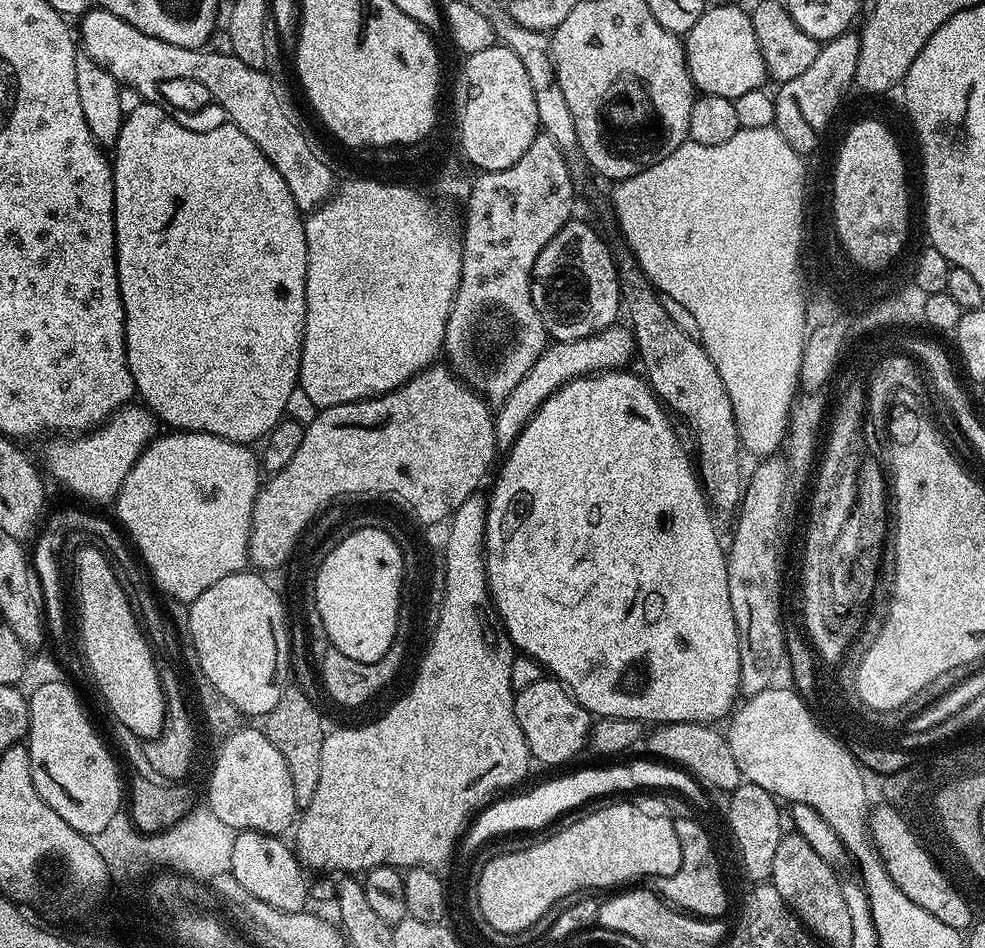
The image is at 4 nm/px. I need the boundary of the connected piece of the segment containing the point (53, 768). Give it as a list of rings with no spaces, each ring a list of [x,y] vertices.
[[[47,683],[28,696],[26,747],[34,786],[46,806],[50,806],[62,822],[93,838],[105,829],[110,818],[122,812],[120,772],[69,684]]]

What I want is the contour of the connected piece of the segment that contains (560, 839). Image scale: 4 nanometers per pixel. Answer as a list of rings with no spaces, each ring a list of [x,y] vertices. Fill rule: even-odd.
[[[617,802],[614,806],[606,806],[594,814],[586,814],[586,818],[574,822],[574,826],[566,826],[566,830],[553,831],[534,846],[523,848],[518,853],[502,854],[493,861],[485,862],[477,882],[477,898],[486,922],[494,930],[522,932],[528,927],[540,924],[559,900],[564,900],[583,888],[615,889],[617,886],[639,881],[636,880],[639,876],[663,878],[674,874],[681,862],[682,850],[678,846],[678,834],[674,834],[674,826],[669,817],[643,812],[636,804]]]

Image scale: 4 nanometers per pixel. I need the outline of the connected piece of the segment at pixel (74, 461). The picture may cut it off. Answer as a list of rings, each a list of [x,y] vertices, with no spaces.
[[[125,406],[116,411],[115,416],[111,416],[107,422],[100,425],[98,430],[83,433],[82,438],[56,438],[48,448],[48,457],[45,458],[43,467],[52,471],[52,476],[60,480],[64,488],[69,488],[76,496],[85,496],[88,500],[108,500],[115,501],[116,495],[120,493],[122,482],[126,474],[130,474],[132,464],[138,457],[143,454],[153,439],[152,424],[153,417],[147,408],[143,406]]]

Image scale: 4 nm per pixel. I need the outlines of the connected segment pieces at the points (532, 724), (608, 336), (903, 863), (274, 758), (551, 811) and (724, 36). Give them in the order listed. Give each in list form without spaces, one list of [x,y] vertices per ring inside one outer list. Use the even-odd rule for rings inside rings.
[[[545,678],[515,693],[514,714],[528,743],[528,754],[540,764],[564,764],[589,743],[594,717],[572,697],[565,685],[555,678]]]
[[[613,326],[595,332],[592,336],[578,338],[577,340],[561,340],[552,342],[544,349],[534,366],[526,370],[522,382],[510,390],[504,403],[495,409],[496,443],[500,446],[511,446],[518,434],[530,422],[530,418],[546,402],[550,394],[554,394],[566,382],[578,379],[579,376],[590,376],[594,372],[620,370],[625,367],[628,359],[634,356],[634,341],[632,333],[627,327]]]
[[[883,811],[875,815],[868,831],[872,833],[872,843],[876,847],[876,853],[880,855],[886,866],[886,874],[894,878],[898,890],[902,890],[902,894],[906,894],[910,902],[922,906],[922,910],[934,914],[938,922],[946,922],[946,926],[954,926],[961,930],[968,928],[966,922],[969,909],[953,895],[952,888],[948,887],[944,879],[937,875],[932,864],[928,864],[928,858],[916,847],[915,841],[908,836],[904,826],[900,820],[896,819],[896,816],[892,815],[892,812]]]
[[[241,726],[219,748],[212,777],[208,780],[207,807],[226,825],[237,830],[275,834],[289,827],[289,831],[297,819],[298,805],[286,758],[278,754],[278,746],[274,746],[259,727]]]
[[[644,760],[638,761],[637,764],[616,764],[613,768],[584,768],[581,772],[570,773],[569,776],[556,776],[553,780],[548,780],[545,784],[530,789],[529,792],[517,791],[515,794],[493,799],[471,821],[470,827],[462,840],[463,847],[465,844],[466,847],[470,848],[469,850],[476,850],[493,838],[517,832],[534,832],[537,828],[548,828],[555,825],[556,820],[563,812],[580,808],[592,800],[596,800],[599,796],[621,794],[620,792],[632,787],[673,788],[674,791],[681,792],[694,807],[702,808],[702,810],[708,808],[707,791],[687,772],[683,776],[676,776],[676,768],[673,772],[664,772],[667,763]],[[516,794],[517,796],[512,796]],[[504,798],[505,800],[500,800]]]
[[[716,4],[705,7],[702,18],[683,37],[684,53],[690,70],[693,89],[706,96],[721,96],[736,100],[746,90],[764,88],[764,59],[754,38],[751,15],[736,4]]]

